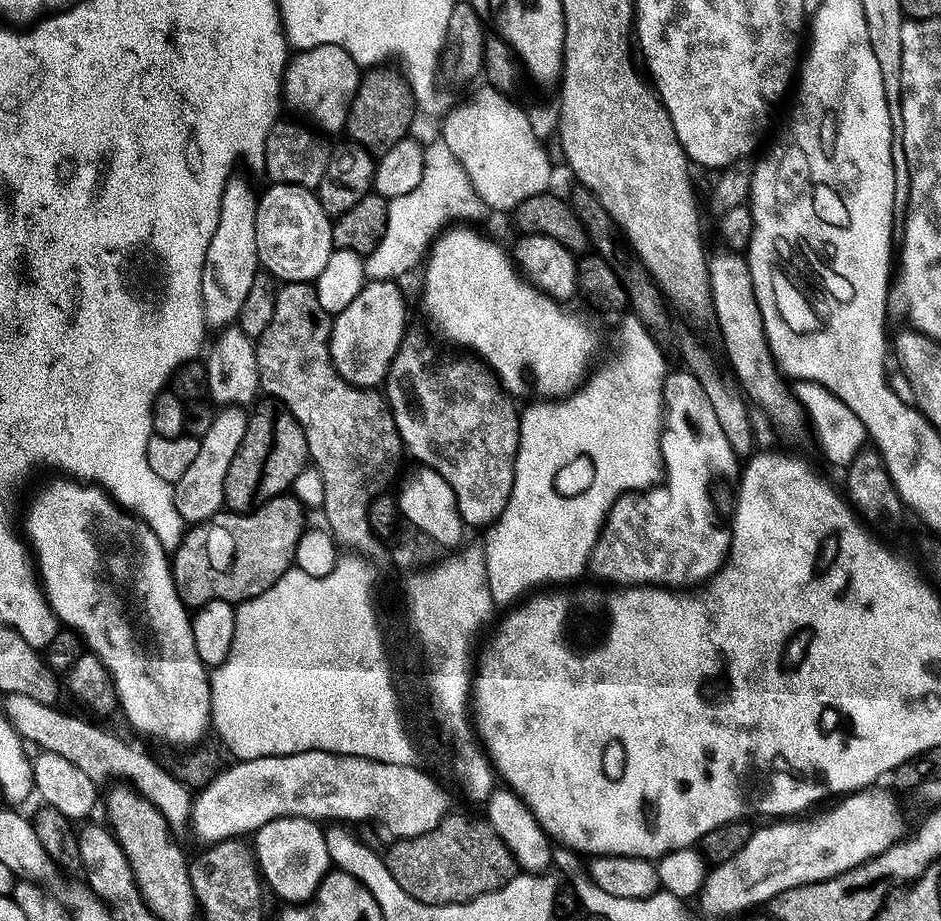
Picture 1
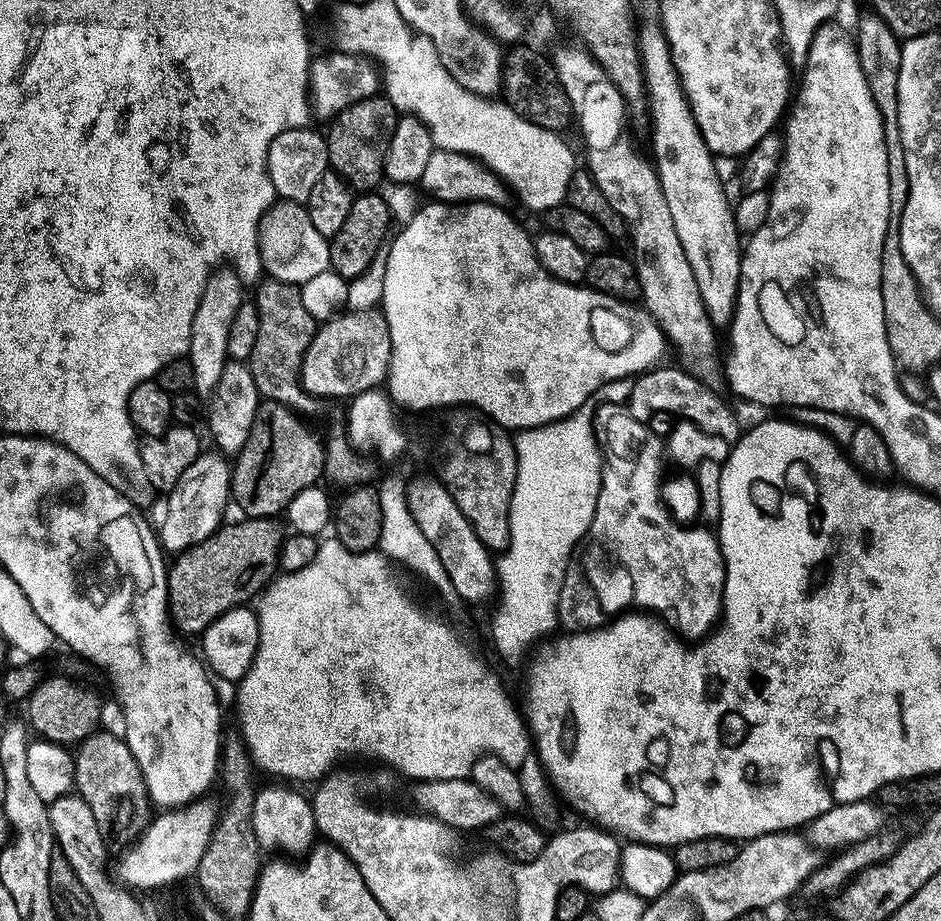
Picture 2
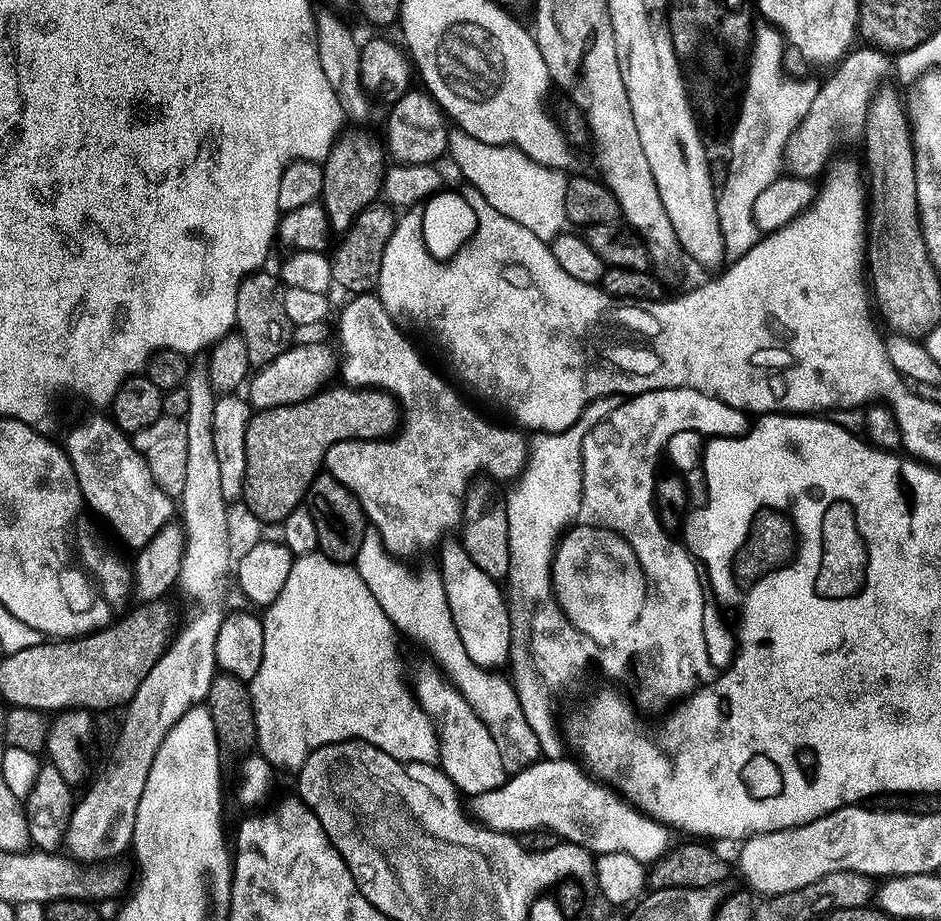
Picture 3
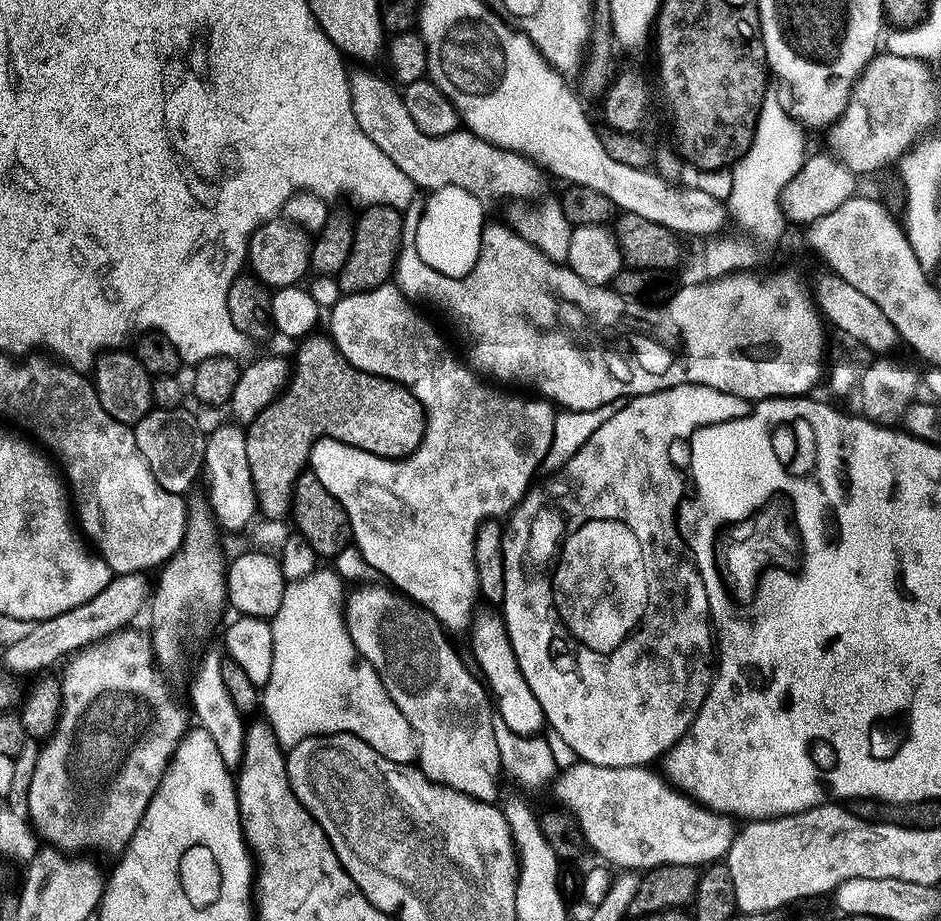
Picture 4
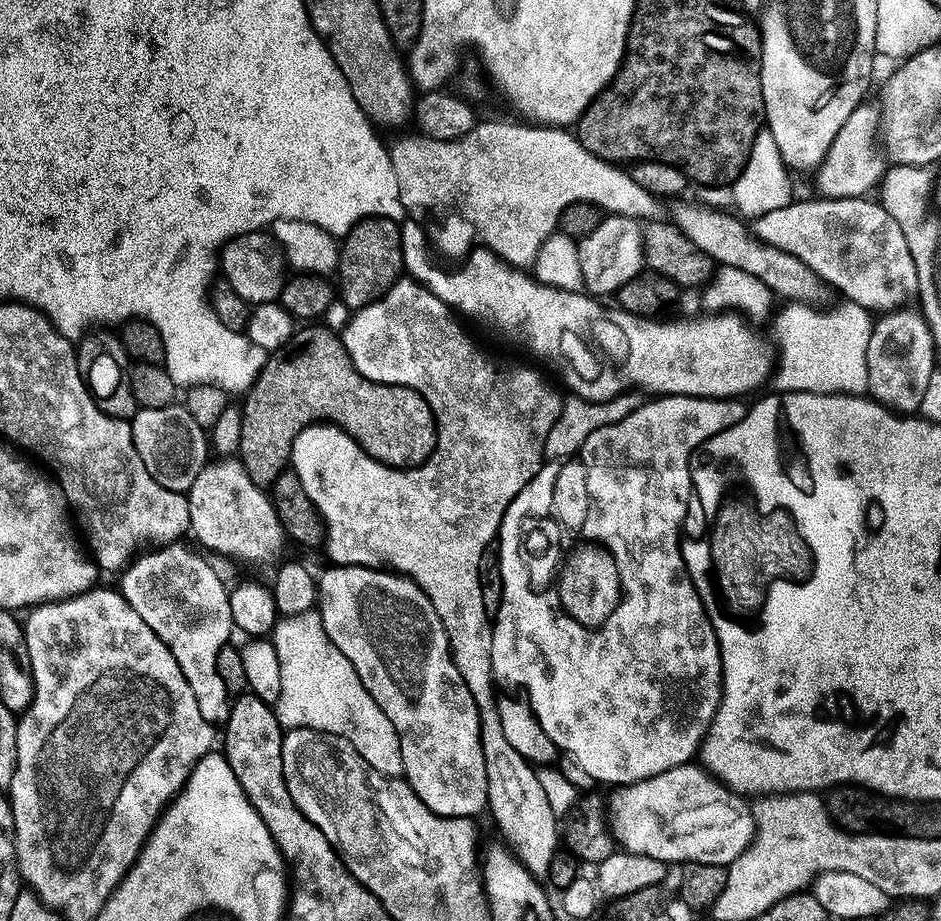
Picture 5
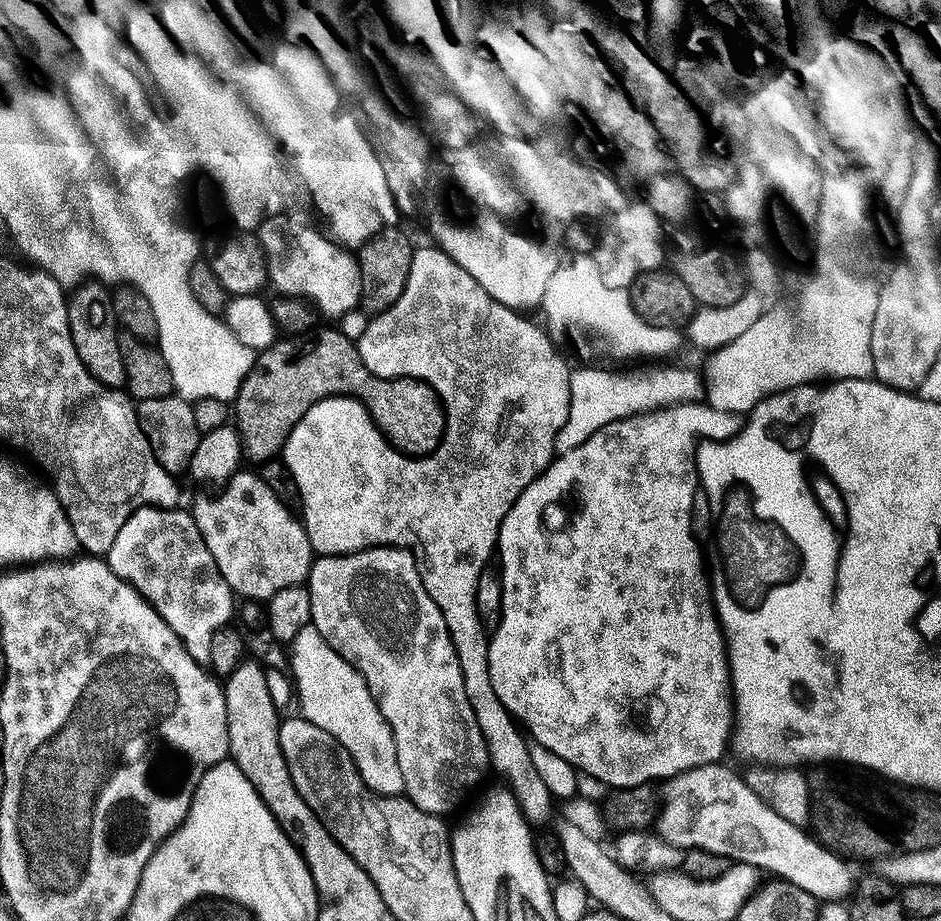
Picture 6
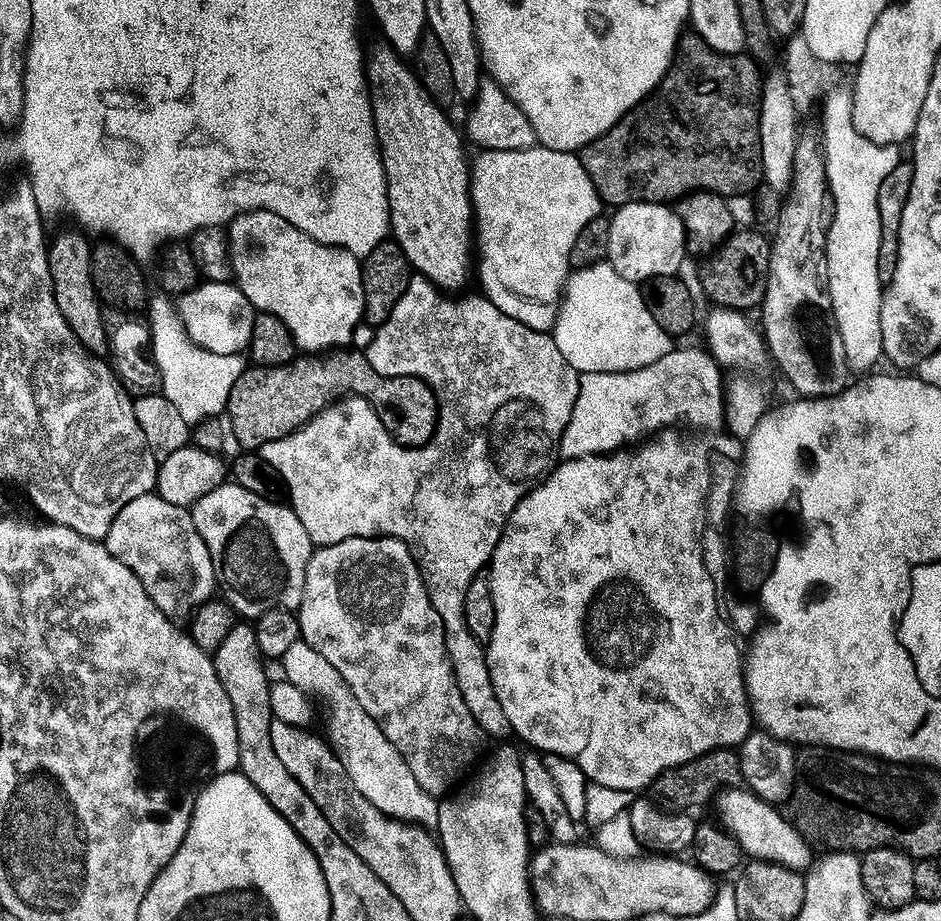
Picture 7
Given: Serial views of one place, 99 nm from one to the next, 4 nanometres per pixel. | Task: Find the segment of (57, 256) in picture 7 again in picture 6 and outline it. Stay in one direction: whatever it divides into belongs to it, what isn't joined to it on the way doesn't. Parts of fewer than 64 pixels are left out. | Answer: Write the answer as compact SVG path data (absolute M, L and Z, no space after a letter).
M85 282L71 289L67 297L70 338L74 342L74 350L78 350L78 358L82 358L82 366L86 366L97 382L108 388L123 389L124 352L116 337L118 328L108 305L109 300L105 285L99 282Z

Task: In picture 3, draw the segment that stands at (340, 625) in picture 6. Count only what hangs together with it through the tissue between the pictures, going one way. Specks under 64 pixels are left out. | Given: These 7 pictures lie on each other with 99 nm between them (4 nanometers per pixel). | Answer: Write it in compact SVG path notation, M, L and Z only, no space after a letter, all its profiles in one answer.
M437 672L426 673L417 684L414 684L414 695L424 711L438 721L439 767L464 794L485 792L502 786L506 779L504 759L490 730L486 730L486 726L470 707L460 689Z

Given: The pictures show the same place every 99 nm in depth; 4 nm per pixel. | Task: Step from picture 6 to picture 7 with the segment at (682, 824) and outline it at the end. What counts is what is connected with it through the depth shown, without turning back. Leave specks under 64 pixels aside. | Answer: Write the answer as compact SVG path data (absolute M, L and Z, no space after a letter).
M737 786L723 789L715 797L715 804L723 831L735 838L745 857L753 860L768 860L771 864L781 864L797 870L807 869L813 863L814 855L812 856L811 852L813 849L809 841L805 840L781 813L780 817L773 805L755 796L748 791L747 787Z

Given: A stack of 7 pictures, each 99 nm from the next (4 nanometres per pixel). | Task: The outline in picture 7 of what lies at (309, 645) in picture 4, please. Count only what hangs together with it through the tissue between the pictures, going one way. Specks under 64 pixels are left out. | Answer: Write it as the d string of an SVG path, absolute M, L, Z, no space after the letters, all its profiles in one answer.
M298 639L282 658L288 684L303 689L313 697L320 696L324 708L328 711L328 732L326 739L332 745L336 757L342 762L350 782L380 812L392 816L395 820L411 822L417 826L432 826L436 822L437 797L422 790L410 774L410 766L398 750L382 734L378 722L362 710L358 698L354 696L348 683L330 666L330 662L311 648L304 639Z

